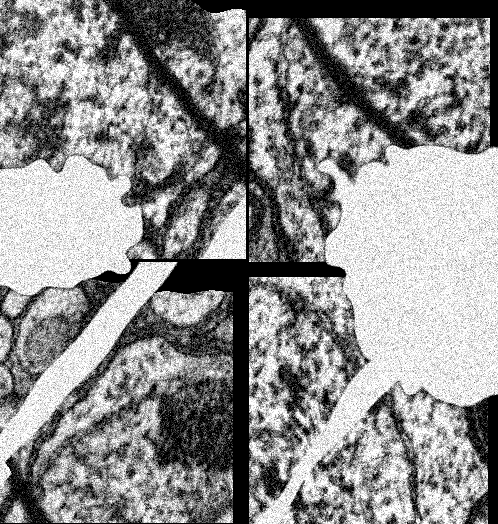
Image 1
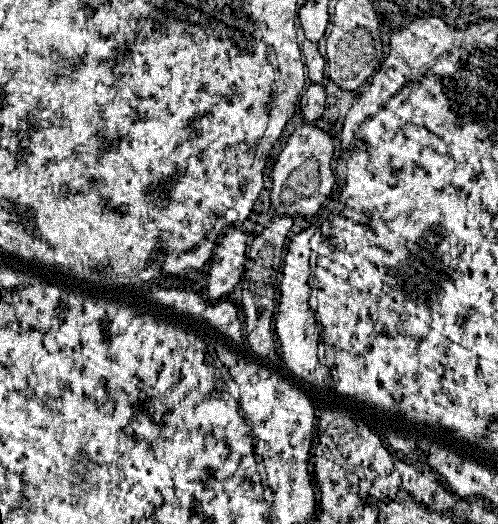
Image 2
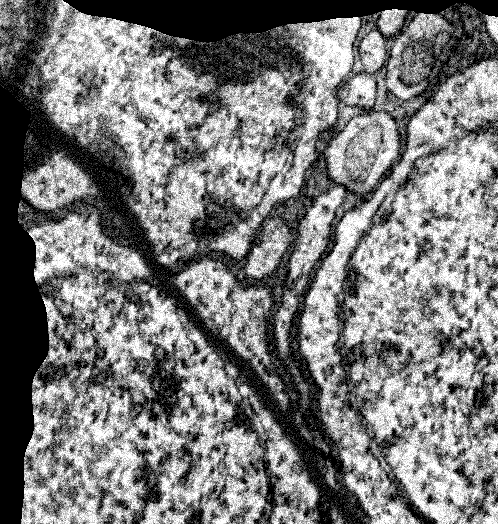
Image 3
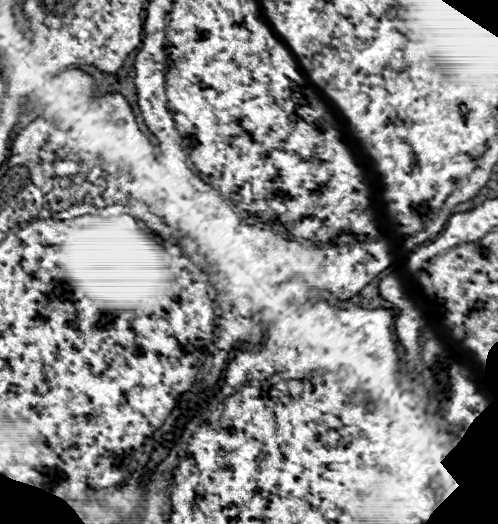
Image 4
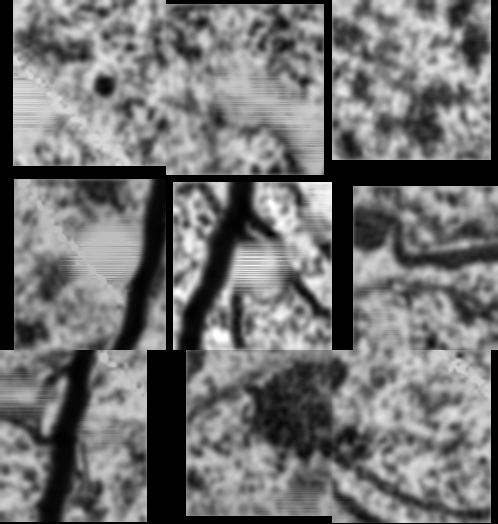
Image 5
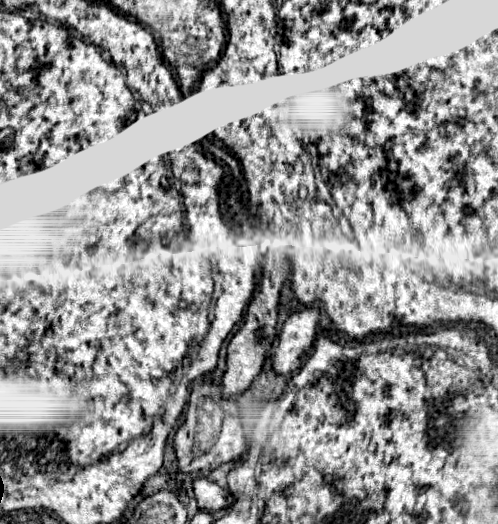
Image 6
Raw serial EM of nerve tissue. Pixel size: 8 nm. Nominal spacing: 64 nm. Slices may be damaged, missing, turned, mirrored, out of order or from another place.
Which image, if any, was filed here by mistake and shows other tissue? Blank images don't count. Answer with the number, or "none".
4

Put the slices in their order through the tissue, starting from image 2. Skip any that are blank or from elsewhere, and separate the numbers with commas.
2, 5, 1, 6, 3

